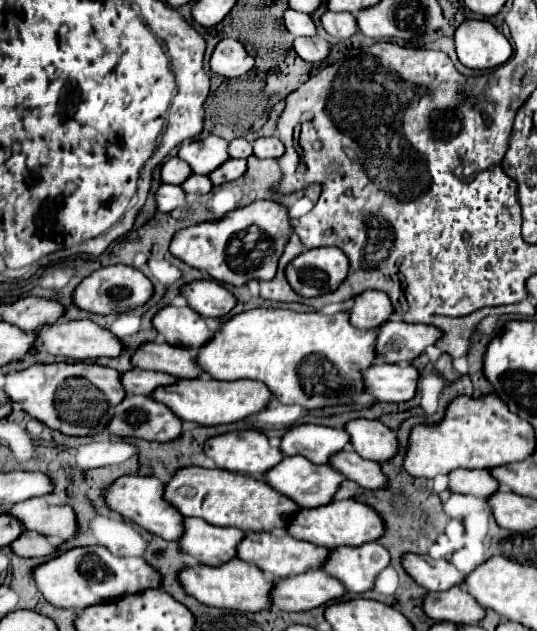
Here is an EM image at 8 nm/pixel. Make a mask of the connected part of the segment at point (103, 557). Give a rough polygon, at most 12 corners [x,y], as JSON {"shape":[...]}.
{"shape":[[77,547],[35,567],[47,601],[85,609],[161,587],[141,557]]}

